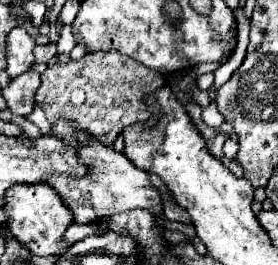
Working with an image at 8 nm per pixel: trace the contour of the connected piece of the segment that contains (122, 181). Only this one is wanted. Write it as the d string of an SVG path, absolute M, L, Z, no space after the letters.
M59 120L55 126L55 136L65 140L67 144L77 144L79 152L79 162L87 164L91 170L81 176L51 176L49 184L55 188L55 192L63 198L63 202L69 206L69 210L75 216L75 222L79 224L91 224L91 222L99 222L103 218L109 218L113 214L125 212L125 210L149 210L155 216L163 216L163 200L161 200L161 192L151 184L149 174L145 170L139 170L133 166L131 160L127 160L121 152L115 152L111 146L103 146L95 136L91 136L91 144L81 144L77 142L71 132L75 130L75 124L71 122L63 122Z

